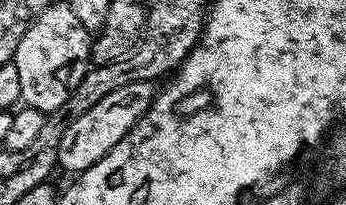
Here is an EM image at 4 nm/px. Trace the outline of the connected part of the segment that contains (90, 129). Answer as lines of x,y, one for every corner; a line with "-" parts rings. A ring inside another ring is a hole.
140,81
139,83
127,83
126,86
111,91
106,98
99,99
99,102
95,103
86,114
69,124
67,131
63,133
57,156
58,168
69,172
69,175
76,175
86,170
87,167
94,166
103,155
107,155
107,152
119,143
120,139
123,139
123,135
138,122
143,114
148,113
156,94
152,82

